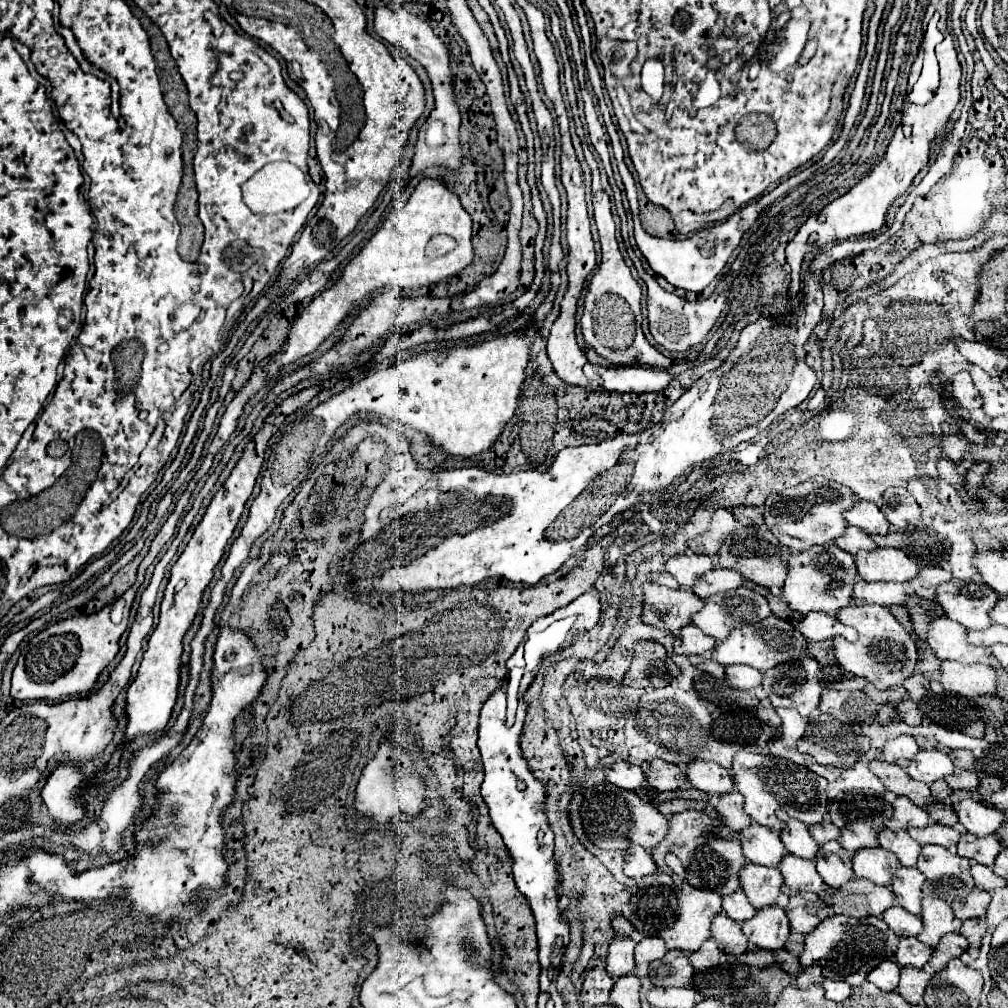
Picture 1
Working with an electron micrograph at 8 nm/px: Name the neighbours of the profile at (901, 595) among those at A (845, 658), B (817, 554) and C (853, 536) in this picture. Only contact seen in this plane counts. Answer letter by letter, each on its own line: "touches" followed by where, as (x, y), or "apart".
A: touches (870, 603)
B: touches (853, 589)
C: apart

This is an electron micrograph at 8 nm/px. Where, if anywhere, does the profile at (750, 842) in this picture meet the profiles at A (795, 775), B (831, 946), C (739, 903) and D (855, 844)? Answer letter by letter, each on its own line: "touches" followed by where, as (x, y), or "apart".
A: touches (766, 826)
B: apart
C: apart
D: apart

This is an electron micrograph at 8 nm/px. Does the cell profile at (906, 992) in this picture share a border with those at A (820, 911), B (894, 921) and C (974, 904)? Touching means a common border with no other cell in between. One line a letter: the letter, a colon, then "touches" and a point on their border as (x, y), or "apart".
A: apart
B: apart
C: apart

